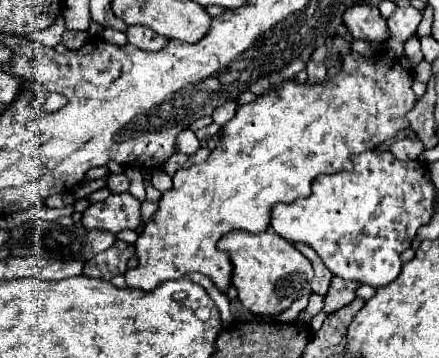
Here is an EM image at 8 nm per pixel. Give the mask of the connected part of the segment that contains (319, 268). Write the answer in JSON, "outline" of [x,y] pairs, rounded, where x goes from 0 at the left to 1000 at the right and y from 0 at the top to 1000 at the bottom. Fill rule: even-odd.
{"outline":[[[681,676],[681,682],[672,682],[672,693],[677,693],[690,715],[699,715],[699,721],[708,726],[713,749],[718,749],[718,777],[713,777],[713,788],[708,788],[713,816],[722,816],[722,821],[740,827],[740,821],[745,821],[745,810],[749,810],[754,777],[759,777],[754,754],[731,732],[731,721],[722,715],[722,704],[718,704],[718,698],[708,698],[708,687],[699,687],[699,682],[686,682],[686,676]]]}

